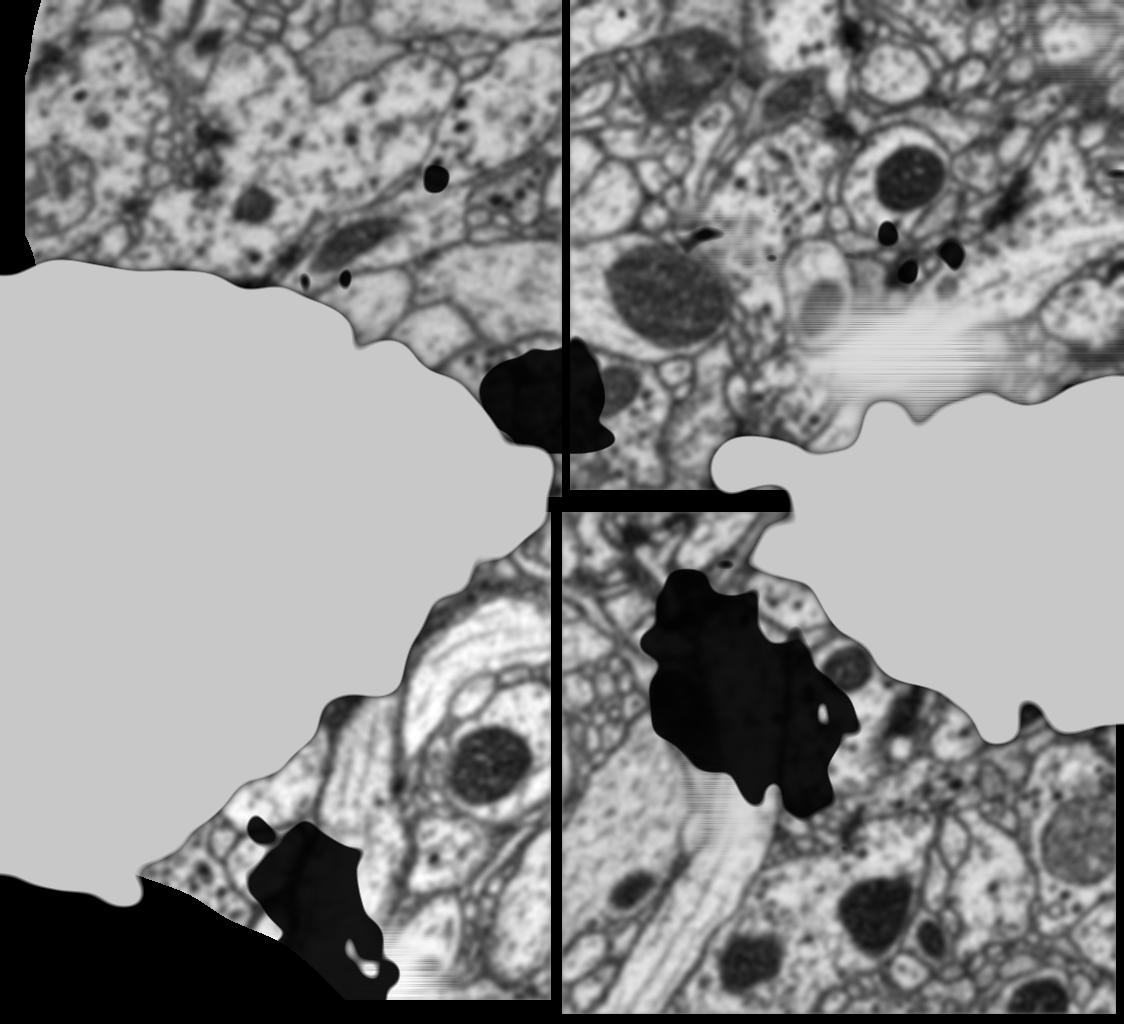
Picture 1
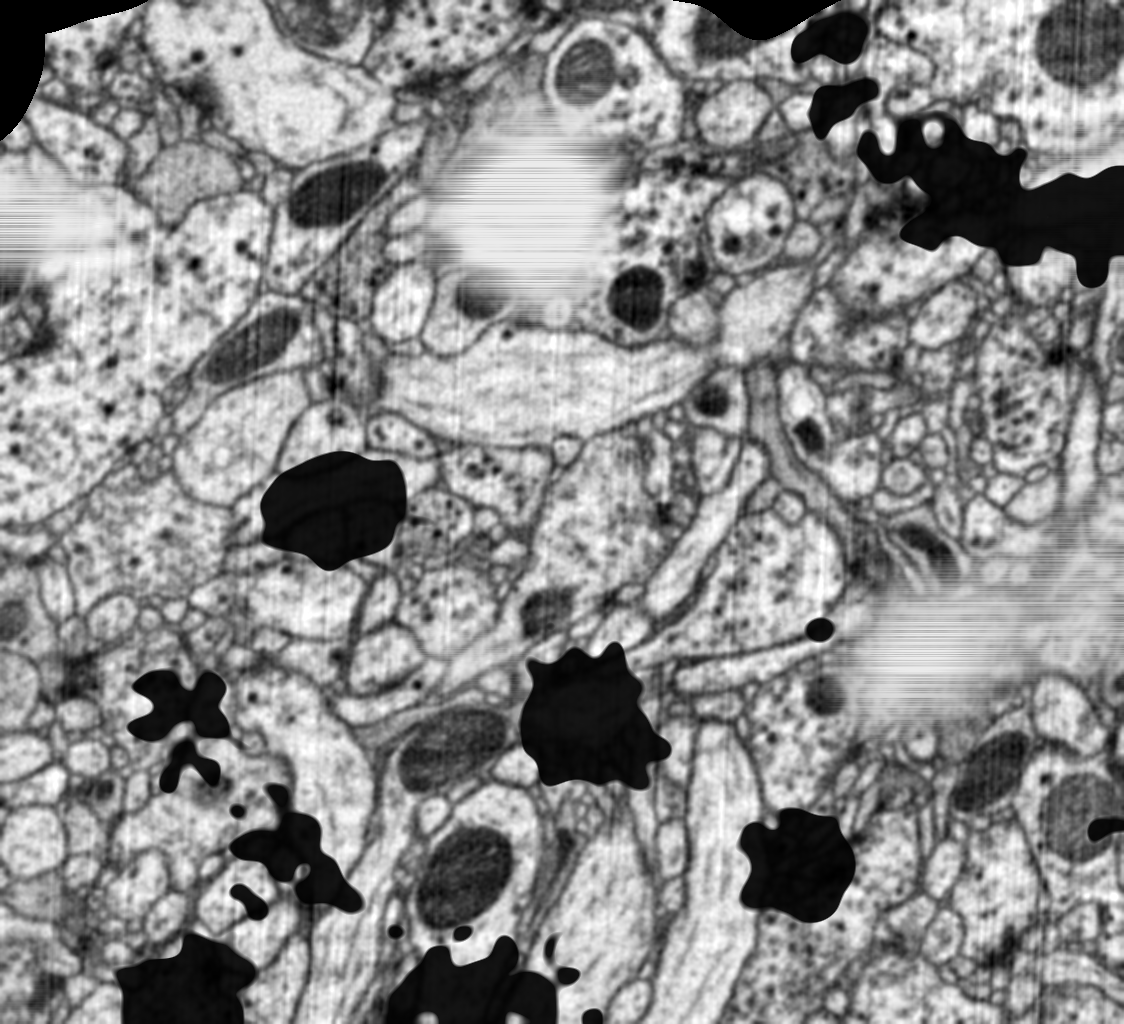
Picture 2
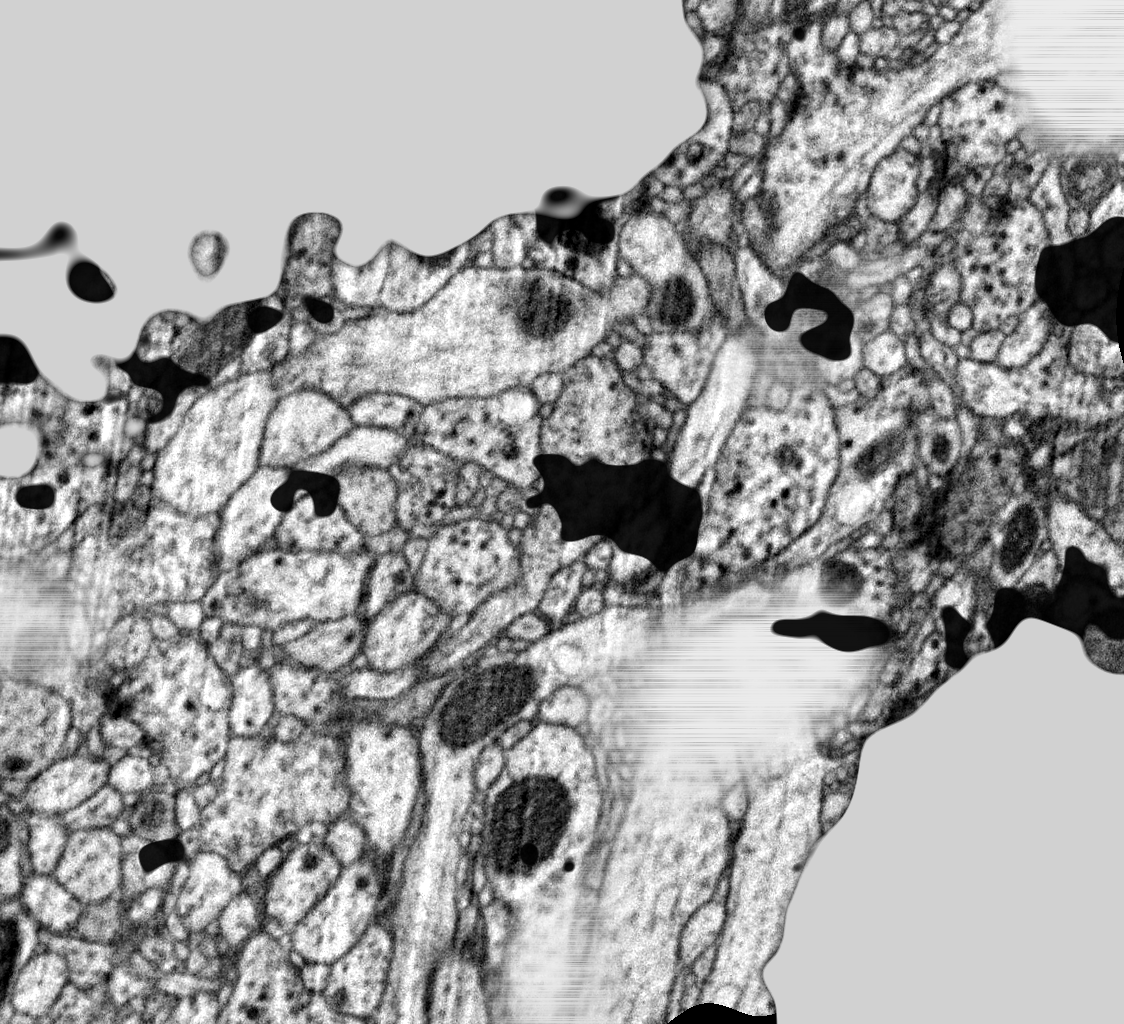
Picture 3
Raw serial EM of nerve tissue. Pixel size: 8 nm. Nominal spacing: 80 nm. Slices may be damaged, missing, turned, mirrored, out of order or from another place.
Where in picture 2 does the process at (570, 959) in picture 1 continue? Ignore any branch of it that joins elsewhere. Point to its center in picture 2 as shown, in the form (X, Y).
(629, 1005)

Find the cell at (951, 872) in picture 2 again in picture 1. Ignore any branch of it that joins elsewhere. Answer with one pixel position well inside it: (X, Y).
(952, 840)

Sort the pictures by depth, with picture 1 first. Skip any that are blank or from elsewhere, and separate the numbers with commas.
1, 3, 2

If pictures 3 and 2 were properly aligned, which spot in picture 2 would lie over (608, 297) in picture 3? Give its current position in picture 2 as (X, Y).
(644, 372)

